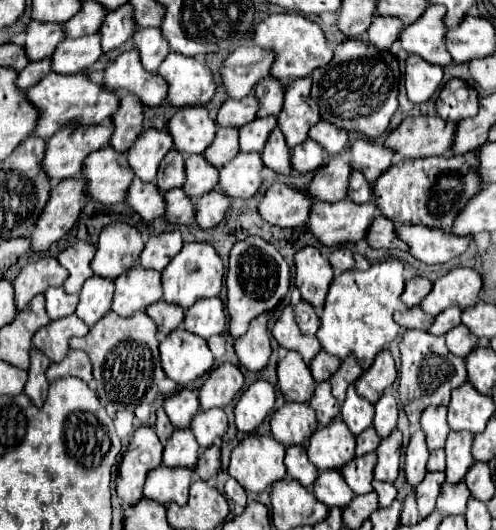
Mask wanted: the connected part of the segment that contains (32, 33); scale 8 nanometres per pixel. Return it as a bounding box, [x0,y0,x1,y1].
[25,21,63,61]

